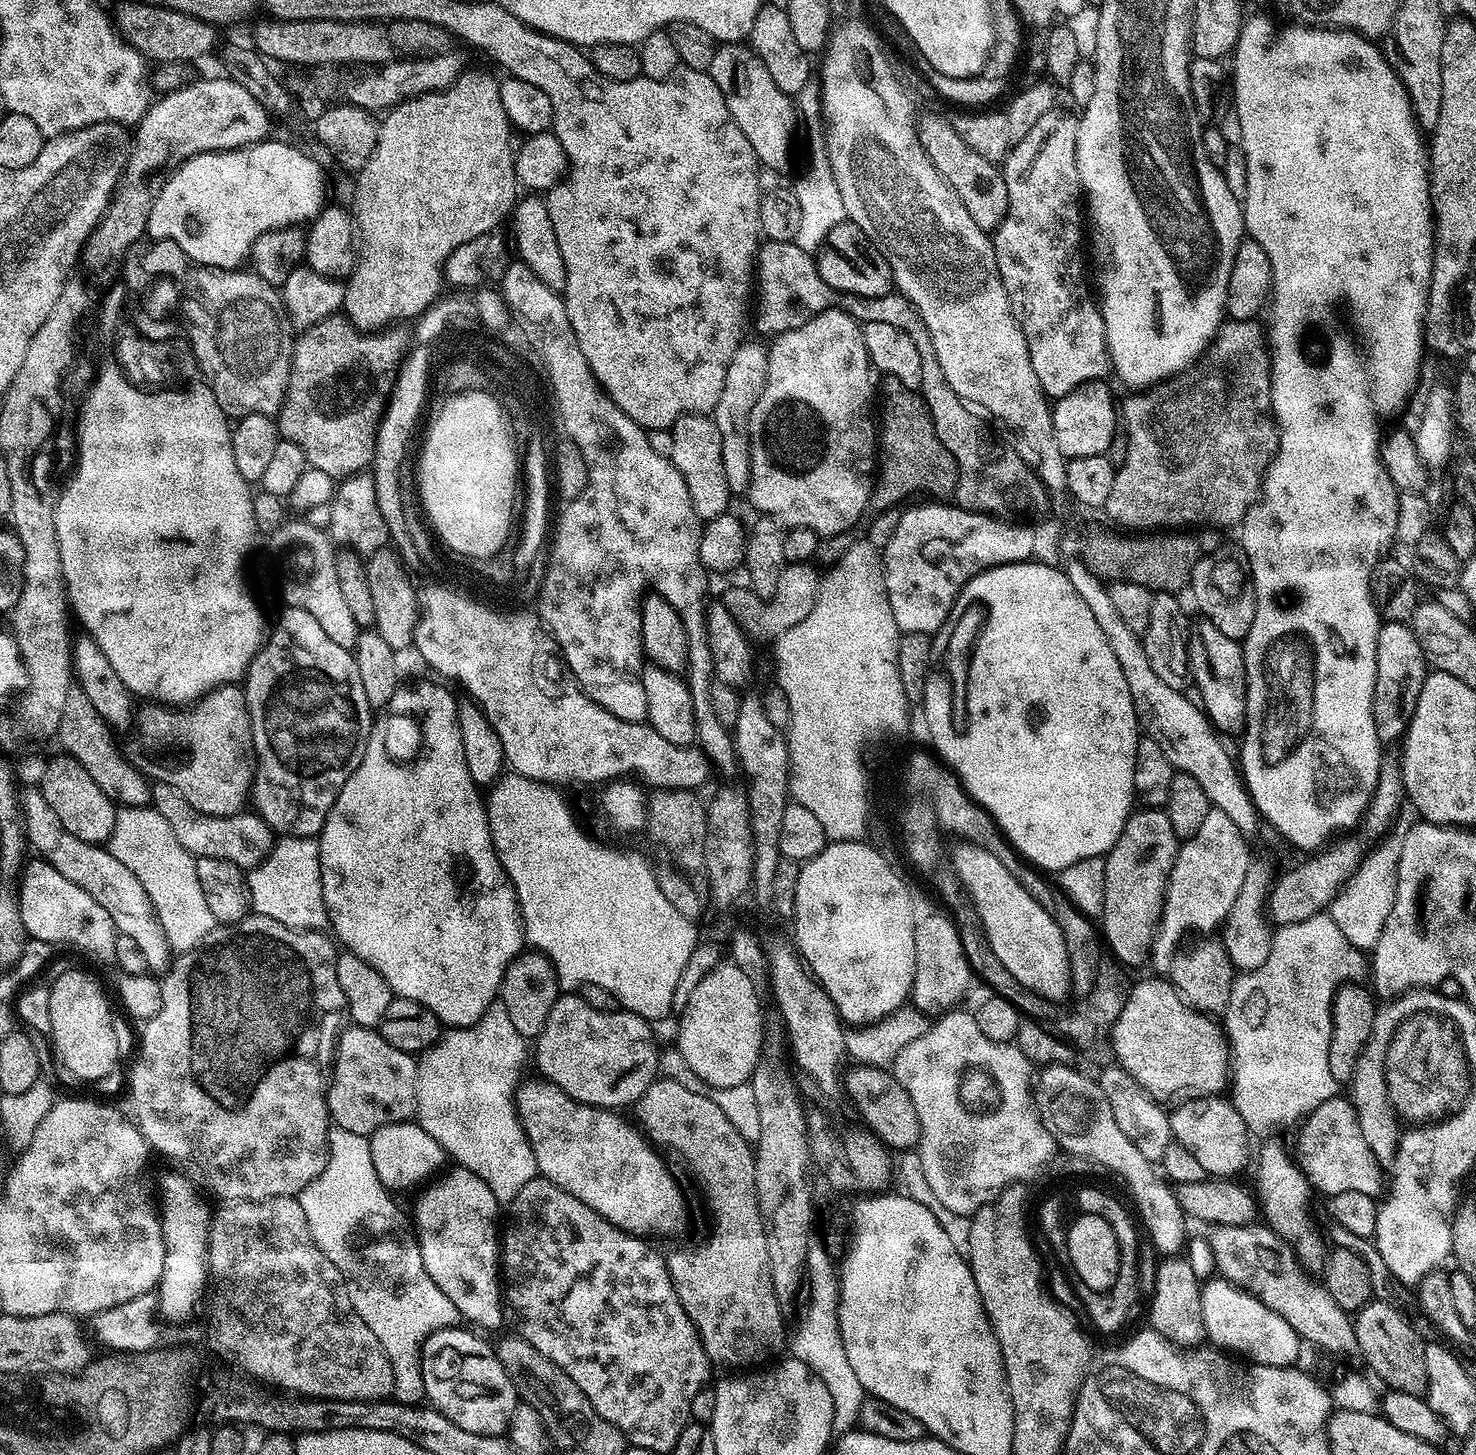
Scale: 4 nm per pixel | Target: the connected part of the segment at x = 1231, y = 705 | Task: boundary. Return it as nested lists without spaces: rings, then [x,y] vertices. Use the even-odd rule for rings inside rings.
[[[1203,618],[1191,625],[1188,638],[1188,663],[1194,688],[1200,691],[1198,703],[1217,733],[1243,733],[1246,718],[1246,666],[1241,641],[1226,638],[1214,622]]]

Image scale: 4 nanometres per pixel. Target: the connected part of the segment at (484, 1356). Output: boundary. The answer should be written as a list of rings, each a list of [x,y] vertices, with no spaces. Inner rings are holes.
[[[460,1327],[439,1328],[425,1338],[418,1379],[424,1383],[427,1403],[450,1418],[454,1426],[462,1426],[470,1434],[499,1437],[517,1406],[516,1388],[502,1370],[493,1345]]]

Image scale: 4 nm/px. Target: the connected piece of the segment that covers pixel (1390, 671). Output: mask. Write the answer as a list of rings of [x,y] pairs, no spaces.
[[[1381,623],[1376,639],[1376,677],[1374,678],[1374,730],[1381,745],[1391,740],[1399,741],[1414,718],[1414,706],[1418,706],[1418,694],[1422,694],[1422,682],[1428,677],[1430,665],[1418,644],[1414,630],[1408,624]]]

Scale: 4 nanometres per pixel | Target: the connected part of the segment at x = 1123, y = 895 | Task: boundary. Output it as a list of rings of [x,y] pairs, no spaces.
[[[1144,806],[1128,817],[1118,842],[1114,842],[1114,846],[1104,856],[1106,902],[1102,917],[1102,936],[1106,941],[1107,951],[1129,969],[1136,968],[1143,960],[1145,963],[1149,959],[1152,940],[1163,914],[1168,880],[1171,878],[1172,867],[1175,866],[1177,849],[1178,841],[1174,826],[1170,826],[1167,811]]]

